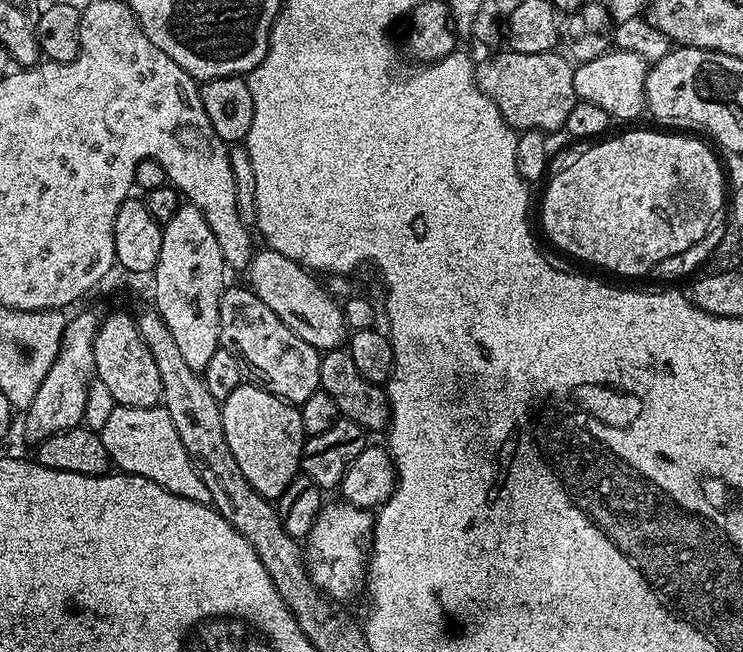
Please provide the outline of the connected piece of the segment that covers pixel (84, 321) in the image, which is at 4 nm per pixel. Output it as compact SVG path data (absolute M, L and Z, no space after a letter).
M80 312L69 319L64 326L62 346L58 350L58 358L54 358L54 366L46 378L42 378L42 386L38 386L38 394L34 394L34 402L23 413L24 436L32 446L41 444L46 438L58 434L62 430L81 427L85 423L84 411L88 408L88 380L94 372L94 346L92 339L96 337L98 316L92 312Z

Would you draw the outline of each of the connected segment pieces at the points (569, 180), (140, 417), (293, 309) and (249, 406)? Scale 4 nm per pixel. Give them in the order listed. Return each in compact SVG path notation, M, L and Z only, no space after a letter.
M660 130L664 132L624 132L621 136L612 136L609 135L607 138L601 139L599 142L593 143L591 146L593 148L588 148L585 150L584 153L581 154L577 160L572 160L569 162L568 165L565 166L564 169L561 170L560 173L557 174L556 177L553 178L552 181L549 179L547 181L548 189L544 192L544 201L540 204L540 224L544 227L544 232L546 235L552 239L552 244L556 248L561 248L562 251L565 252L568 256L573 256L576 260L581 260L584 264L593 264L596 268L605 268L608 272L617 272L620 276L645 276L647 277L654 266L658 266L658 262L662 262L665 258L671 258L674 254L679 254L681 250L687 250L690 246L694 246L694 242L702 242L702 238L705 234L708 233L710 230L710 226L712 224L717 223L718 217L716 216L719 214L720 211L725 211L726 208L726 192L724 196L724 188L726 189L726 172L725 169L722 167L721 161L720 164L716 161L716 156L714 153L711 152L710 149L707 148L706 145L703 144L700 140L695 140L695 135L692 134L677 134L675 131L672 130Z
M163 406L154 408L113 407L108 421L98 428L102 438L102 446L106 446L106 454L113 465L116 464L121 473L129 476L150 478L162 490L170 490L170 494L190 498L190 502L211 504L210 490L206 490L206 482L198 478L198 470L190 462L190 454L186 454L186 446L182 446L182 438L178 438L178 430L174 430L174 422Z
M264 246L253 251L252 263L246 269L247 283L302 342L310 342L321 353L341 347L350 335L350 329L344 320L344 310L341 301L329 294L327 287L315 280L309 269L303 268L298 262L286 258L286 254L278 254L274 249Z
M241 382L238 390L223 400L220 409L222 430L226 430L230 454L234 454L242 474L246 474L246 482L250 482L258 494L269 498L280 497L300 472L300 455L306 433L299 407L278 399L257 384Z

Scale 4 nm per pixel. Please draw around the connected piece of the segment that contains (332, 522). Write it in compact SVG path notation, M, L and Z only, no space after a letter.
M337 502L325 503L316 515L314 526L306 538L306 559L312 580L337 602L365 591L370 559L370 541L374 516L367 508Z

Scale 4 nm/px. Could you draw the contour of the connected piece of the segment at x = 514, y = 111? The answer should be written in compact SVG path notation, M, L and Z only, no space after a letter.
M512 49L503 51L475 65L476 84L487 96L493 97L502 116L517 131L541 131L545 134L561 131L578 99L574 90L574 66L571 61L556 50L542 54L522 54Z

